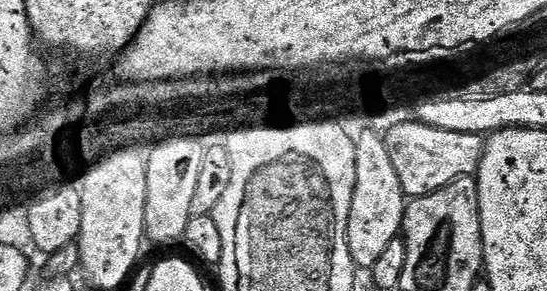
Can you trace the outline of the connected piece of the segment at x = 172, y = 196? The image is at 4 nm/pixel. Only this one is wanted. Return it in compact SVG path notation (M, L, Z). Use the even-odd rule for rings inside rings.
M193 136L170 138L167 142L156 143L153 151L148 151L147 157L147 212L145 213L145 236L151 243L158 242L165 246L168 242L180 243L185 237L185 229L191 217L191 199L195 196L195 187L199 184L199 172L203 168L206 147L200 146Z

